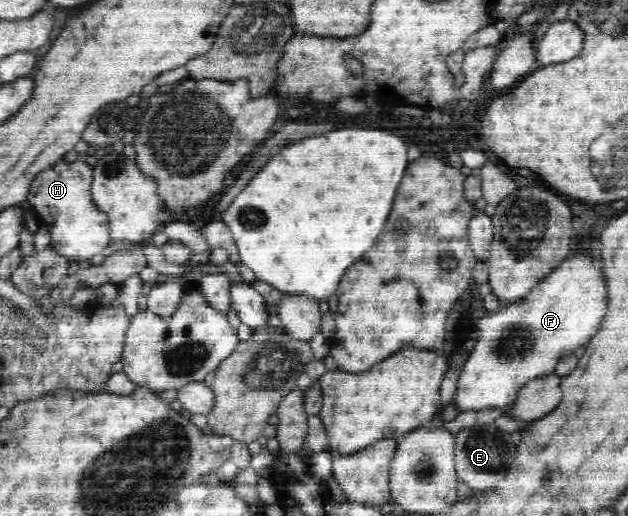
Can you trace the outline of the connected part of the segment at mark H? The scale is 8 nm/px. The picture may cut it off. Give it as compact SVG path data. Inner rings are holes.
M61 160L42 171L30 187L28 205L38 218L39 226L48 228L49 247L72 260L89 260L109 251L112 243L109 233L109 217L96 208L91 197L93 168L82 160L67 163Z

